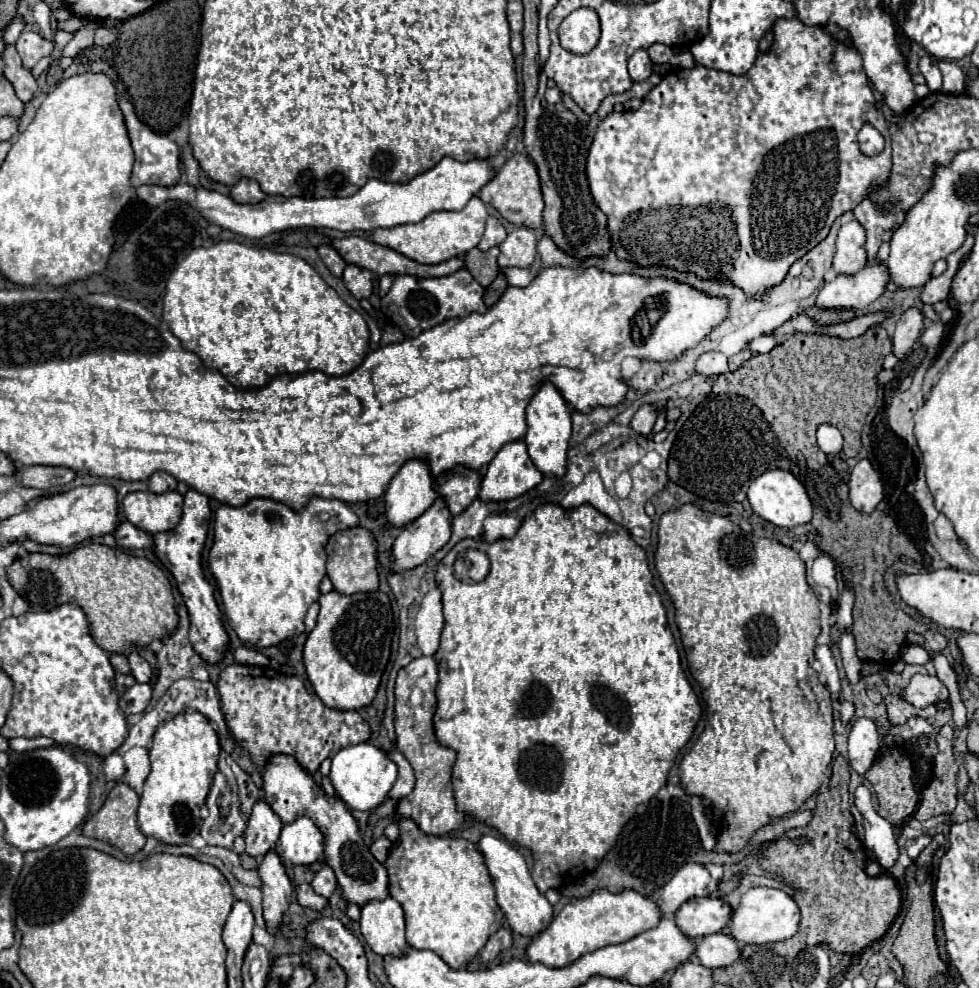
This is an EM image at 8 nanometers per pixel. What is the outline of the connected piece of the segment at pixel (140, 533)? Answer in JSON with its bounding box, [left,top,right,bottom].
[114,520,154,550]

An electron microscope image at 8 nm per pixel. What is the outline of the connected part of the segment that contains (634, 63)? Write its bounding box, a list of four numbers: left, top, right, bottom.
[628,48,654,82]

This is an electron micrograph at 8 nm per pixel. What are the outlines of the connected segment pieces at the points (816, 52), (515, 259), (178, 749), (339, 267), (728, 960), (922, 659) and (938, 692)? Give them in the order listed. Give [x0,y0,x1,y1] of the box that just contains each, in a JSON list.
[[586,18,892,300],[498,228,536,268],[138,712,220,844],[318,246,346,278],[696,934,740,970],[902,646,932,664],[904,674,948,708]]

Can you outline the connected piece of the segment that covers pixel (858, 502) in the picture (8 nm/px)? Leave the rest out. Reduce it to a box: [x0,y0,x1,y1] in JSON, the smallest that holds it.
[848,460,884,514]

